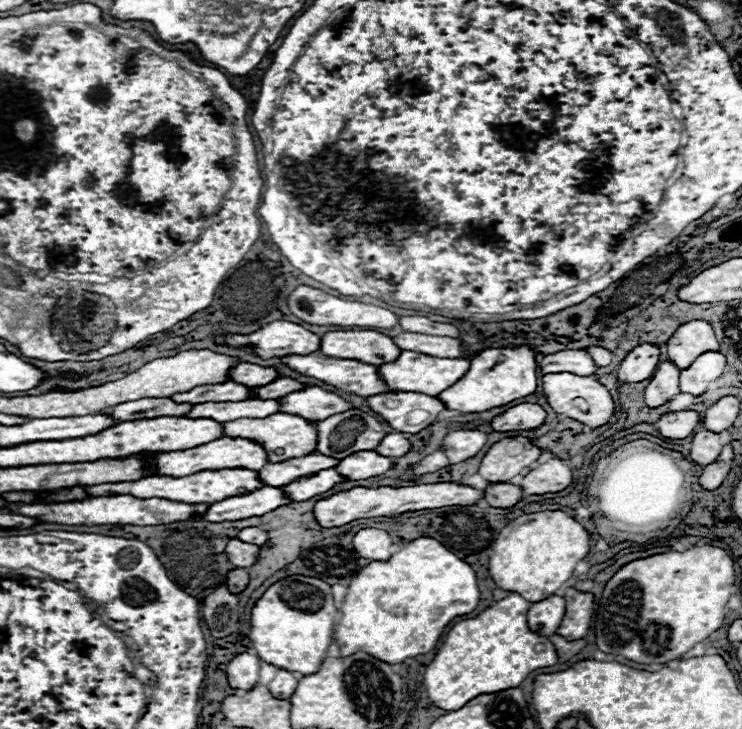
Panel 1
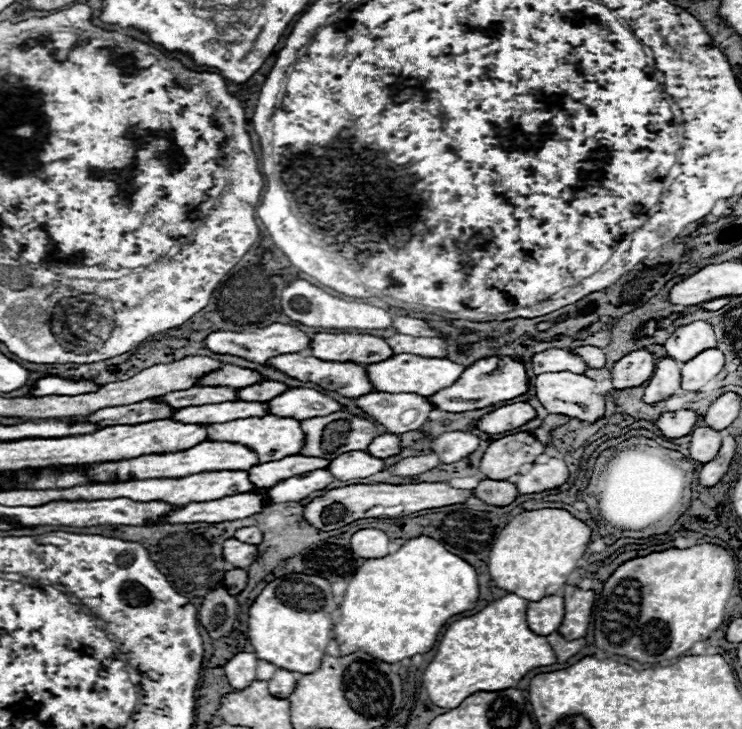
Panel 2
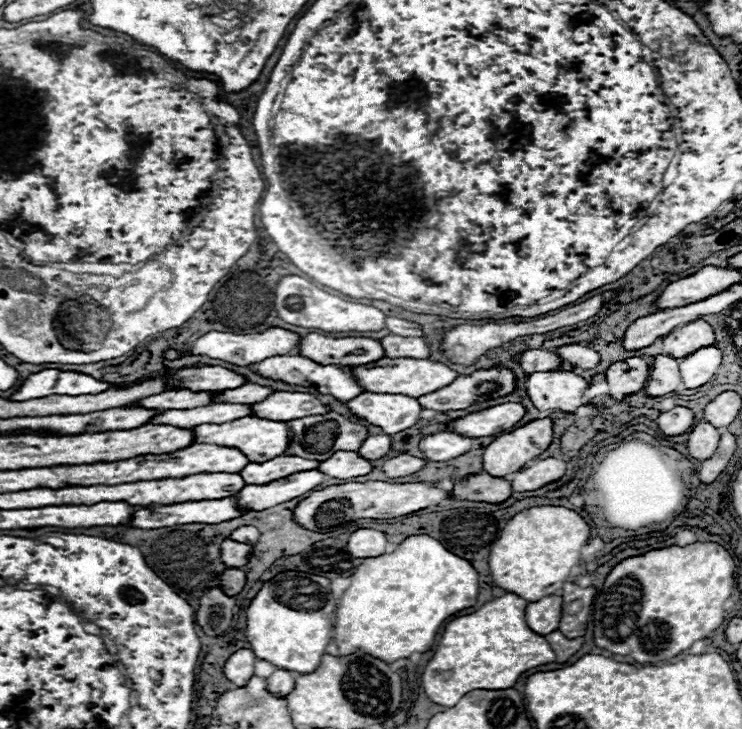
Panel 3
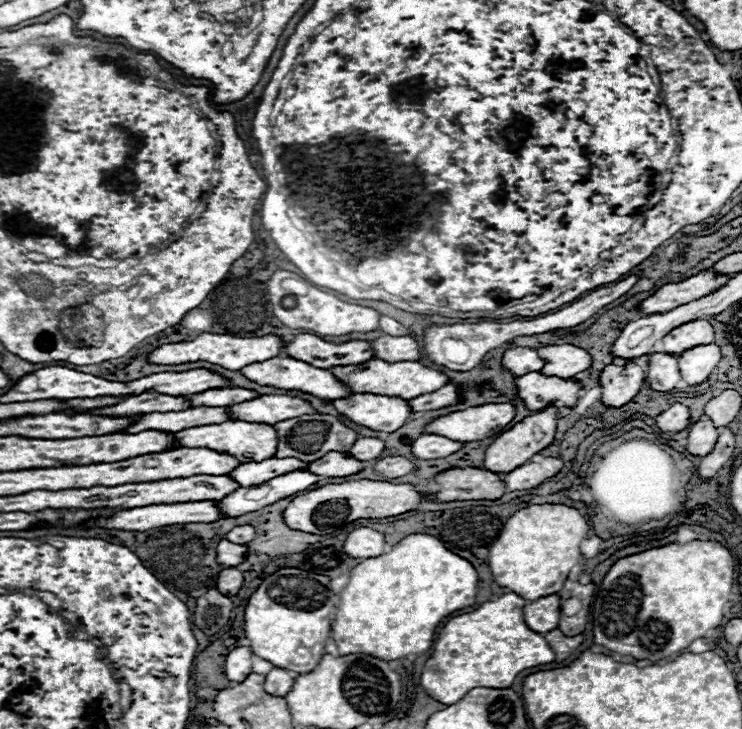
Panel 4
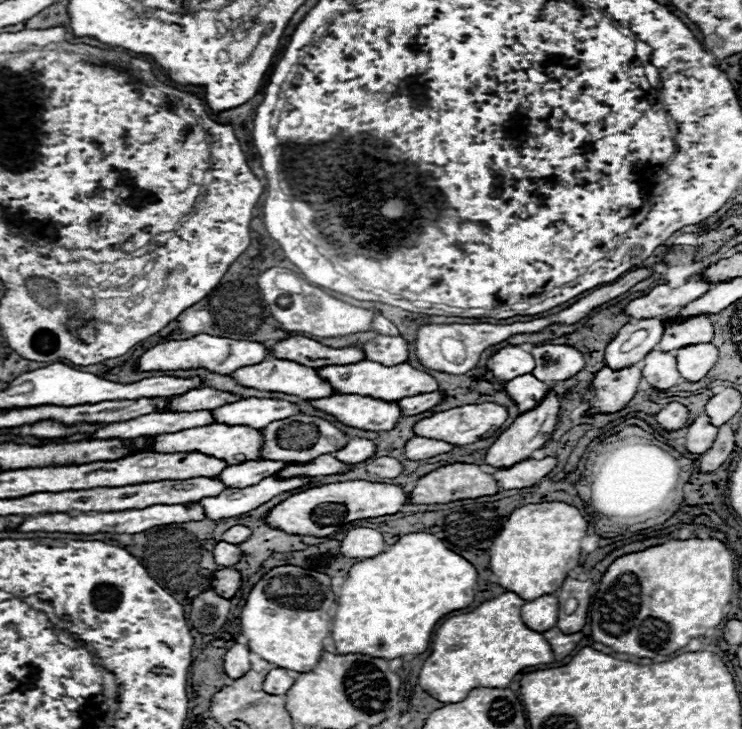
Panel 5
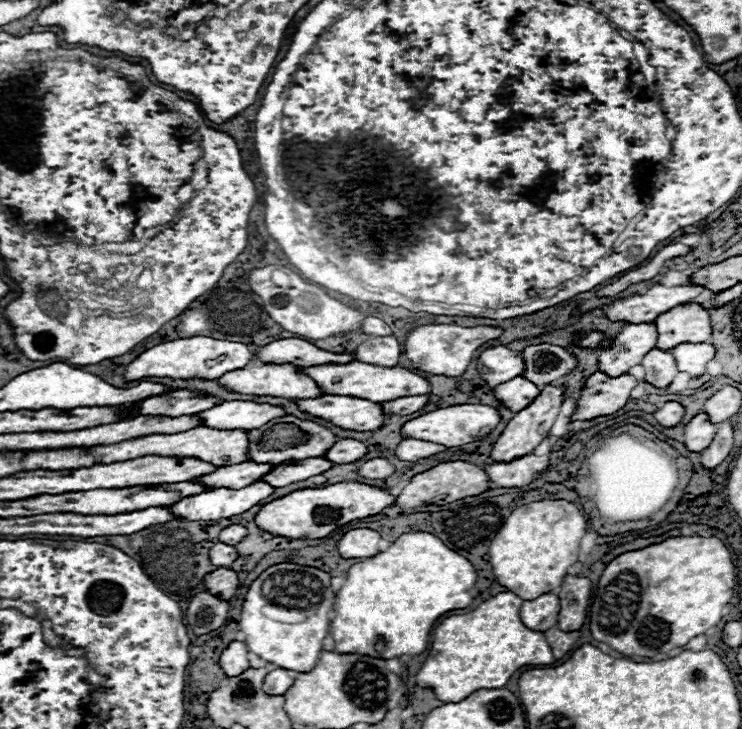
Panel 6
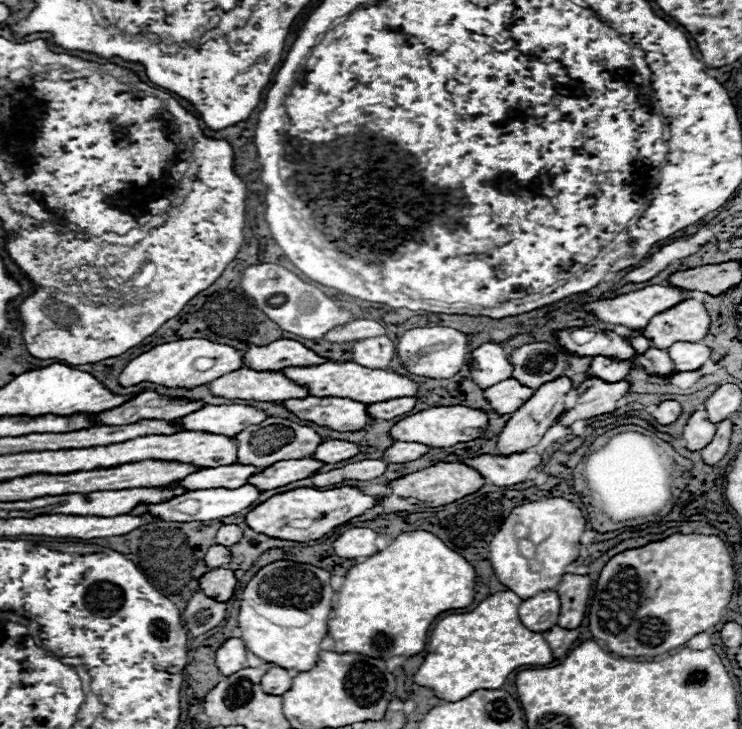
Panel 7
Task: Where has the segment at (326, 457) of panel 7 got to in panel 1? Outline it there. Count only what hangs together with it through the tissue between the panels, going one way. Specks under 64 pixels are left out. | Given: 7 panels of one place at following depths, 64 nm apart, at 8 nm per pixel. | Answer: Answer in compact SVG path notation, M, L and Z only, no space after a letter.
M392 432L392 434L386 434L380 444L374 448L374 452L380 452L380 456L402 456L410 450L410 442L404 434L400 432Z

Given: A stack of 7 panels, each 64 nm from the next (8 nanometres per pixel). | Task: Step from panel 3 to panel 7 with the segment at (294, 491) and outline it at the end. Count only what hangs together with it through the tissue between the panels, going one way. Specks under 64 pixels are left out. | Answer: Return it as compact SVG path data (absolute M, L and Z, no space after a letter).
M216 488L216 490L192 490L192 492L184 492L182 496L174 496L166 502L158 502L158 504L144 504L140 502L136 508L132 508L132 516L142 516L142 514L152 514L158 520L178 520L178 522L196 522L196 520L216 520L216 518L224 518L230 514L240 512L242 508L250 506L262 492L256 492L256 488L236 488L236 490L226 490L226 488Z

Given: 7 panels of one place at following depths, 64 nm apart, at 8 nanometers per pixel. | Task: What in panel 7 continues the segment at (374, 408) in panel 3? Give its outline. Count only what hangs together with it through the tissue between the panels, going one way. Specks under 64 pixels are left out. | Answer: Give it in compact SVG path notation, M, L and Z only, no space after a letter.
M290 398L284 400L284 408L300 420L314 422L336 432L354 432L362 430L368 424L364 404L348 398Z

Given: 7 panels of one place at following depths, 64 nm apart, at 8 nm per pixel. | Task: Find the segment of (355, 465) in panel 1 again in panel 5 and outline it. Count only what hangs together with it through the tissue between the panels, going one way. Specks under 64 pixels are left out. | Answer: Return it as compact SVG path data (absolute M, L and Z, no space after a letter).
M332 454L318 456L316 460L310 460L308 464L288 464L280 472L274 474L274 478L292 478L292 476L328 476L336 472L348 470L348 464L340 464Z

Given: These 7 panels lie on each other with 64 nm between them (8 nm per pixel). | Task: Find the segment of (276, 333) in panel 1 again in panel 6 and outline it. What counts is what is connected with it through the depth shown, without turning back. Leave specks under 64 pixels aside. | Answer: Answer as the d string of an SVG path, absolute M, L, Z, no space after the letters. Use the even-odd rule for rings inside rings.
M194 336L194 338L180 338L172 342L164 342L160 346L154 346L140 354L134 362L130 362L124 370L124 380L140 380L140 378L180 378L180 380L192 380L192 378L202 378L202 380L216 380L224 372L232 372L236 368L244 368L256 358L254 350L250 350L244 344L228 342L228 340L214 340L208 336ZM210 360L212 366L208 368L204 362Z

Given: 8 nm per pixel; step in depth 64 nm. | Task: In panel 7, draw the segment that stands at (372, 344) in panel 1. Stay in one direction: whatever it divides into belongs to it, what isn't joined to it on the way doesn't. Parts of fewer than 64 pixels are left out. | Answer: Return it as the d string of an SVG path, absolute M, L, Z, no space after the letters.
M276 340L268 346L252 346L242 356L244 366L256 368L258 372L266 370L280 370L288 368L288 364L322 364L324 358L316 356L314 352L308 352L300 342L296 340Z

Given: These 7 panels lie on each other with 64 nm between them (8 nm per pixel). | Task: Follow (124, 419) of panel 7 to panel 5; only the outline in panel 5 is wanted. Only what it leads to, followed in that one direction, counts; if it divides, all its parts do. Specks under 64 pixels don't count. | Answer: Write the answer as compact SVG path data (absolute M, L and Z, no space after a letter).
M196 388L190 392L184 392L180 396L168 398L168 412L194 412L194 410L212 410L220 408L226 402L236 402L240 396L228 394L228 392L218 392L212 388Z

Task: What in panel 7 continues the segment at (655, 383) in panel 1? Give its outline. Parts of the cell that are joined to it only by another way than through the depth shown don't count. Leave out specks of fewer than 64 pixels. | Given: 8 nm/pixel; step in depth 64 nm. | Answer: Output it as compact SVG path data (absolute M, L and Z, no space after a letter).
M648 348L644 354L638 356L638 362L646 368L650 376L652 372L656 372L656 376L668 376L668 372L674 372L674 364L668 352L660 348Z

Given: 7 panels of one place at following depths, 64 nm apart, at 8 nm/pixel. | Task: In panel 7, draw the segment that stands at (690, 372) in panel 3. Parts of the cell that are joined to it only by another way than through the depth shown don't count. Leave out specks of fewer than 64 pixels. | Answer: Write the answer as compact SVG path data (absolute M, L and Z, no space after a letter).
M676 342L668 348L678 372L694 372L710 360L710 348L700 342Z

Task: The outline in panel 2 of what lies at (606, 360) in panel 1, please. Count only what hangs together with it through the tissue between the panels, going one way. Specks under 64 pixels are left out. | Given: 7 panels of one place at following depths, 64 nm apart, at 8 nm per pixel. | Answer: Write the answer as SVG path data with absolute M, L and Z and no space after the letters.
M578 346L578 348L572 348L570 352L578 354L588 364L588 368L602 368L606 364L606 354L604 354L602 348L596 348L596 346Z

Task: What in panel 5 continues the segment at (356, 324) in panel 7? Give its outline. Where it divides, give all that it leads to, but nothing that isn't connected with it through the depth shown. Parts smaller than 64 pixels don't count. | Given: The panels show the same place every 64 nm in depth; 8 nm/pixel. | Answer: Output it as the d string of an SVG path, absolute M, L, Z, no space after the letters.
M374 316L374 320L372 320L372 330L378 332L378 334L382 334L382 336L398 336L396 326L394 326L390 320L386 320L384 316Z

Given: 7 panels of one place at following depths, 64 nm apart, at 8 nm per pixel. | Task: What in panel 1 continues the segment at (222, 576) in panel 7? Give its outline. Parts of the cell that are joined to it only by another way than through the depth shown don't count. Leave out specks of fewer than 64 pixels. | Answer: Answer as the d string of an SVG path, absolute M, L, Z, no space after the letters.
M236 568L236 570L230 570L226 574L226 586L232 594L240 594L246 586L248 586L248 574L244 568Z

